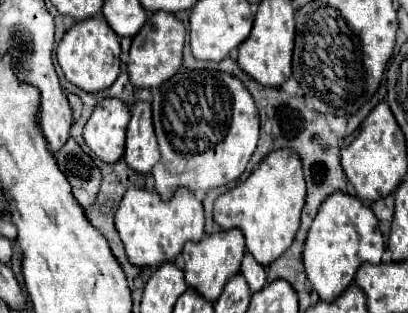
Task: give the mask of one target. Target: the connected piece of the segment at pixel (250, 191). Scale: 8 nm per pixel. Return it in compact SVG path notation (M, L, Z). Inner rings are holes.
M278 149L272 151L262 163L252 171L252 175L242 181L238 187L220 195L214 203L214 221L228 229L240 229L246 237L248 253L258 259L260 265L268 267L276 261L294 241L294 235L300 227L300 213L306 201L306 183L302 175L300 157L294 151ZM290 153L290 165L288 165Z

